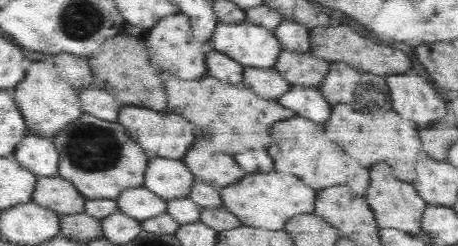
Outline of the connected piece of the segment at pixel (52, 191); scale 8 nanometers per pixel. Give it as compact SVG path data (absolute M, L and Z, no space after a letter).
M38 176L32 201L60 215L83 212L88 200L69 180L61 176Z

